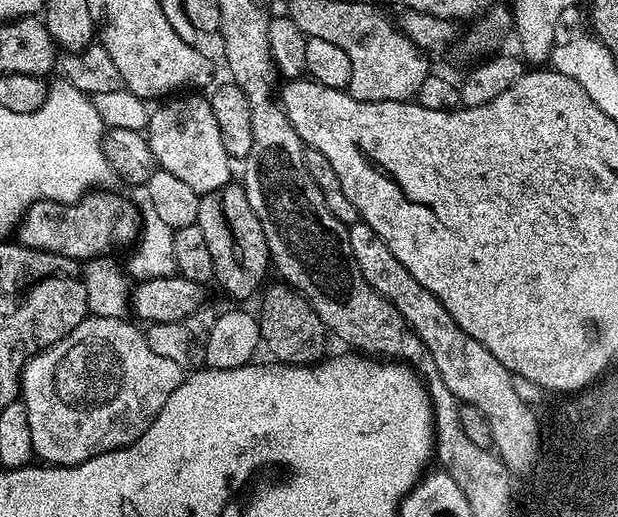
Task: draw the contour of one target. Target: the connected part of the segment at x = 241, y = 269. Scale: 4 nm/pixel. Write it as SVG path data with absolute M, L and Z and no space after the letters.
M229 181L225 187L200 196L195 226L202 229L202 237L206 237L210 249L210 261L214 261L215 286L220 286L232 299L248 299L265 286L268 271L270 275L268 242L239 182Z

